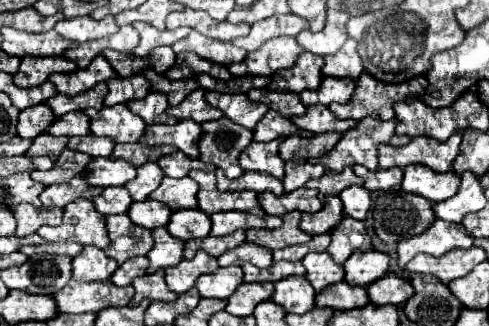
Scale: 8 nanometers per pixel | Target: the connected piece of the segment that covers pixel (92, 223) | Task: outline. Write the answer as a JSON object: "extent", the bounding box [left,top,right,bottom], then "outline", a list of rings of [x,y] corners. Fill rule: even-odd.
{"extent":[38,200,108,246],"outline":[[[74,200],[64,208],[64,220],[60,226],[42,226],[38,234],[48,242],[58,240],[76,240],[82,246],[108,246],[108,232],[106,232],[106,218],[96,212],[92,200]]]}

